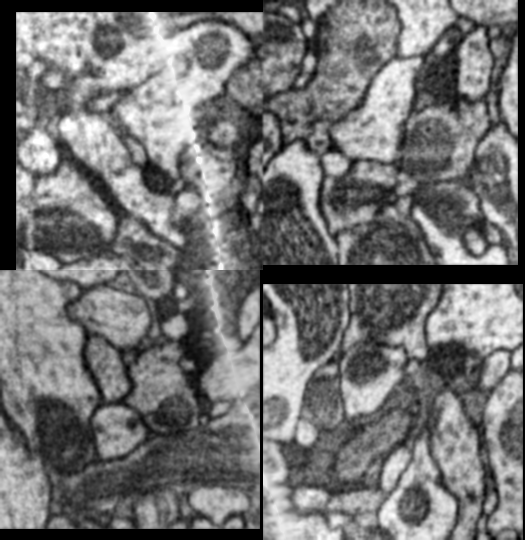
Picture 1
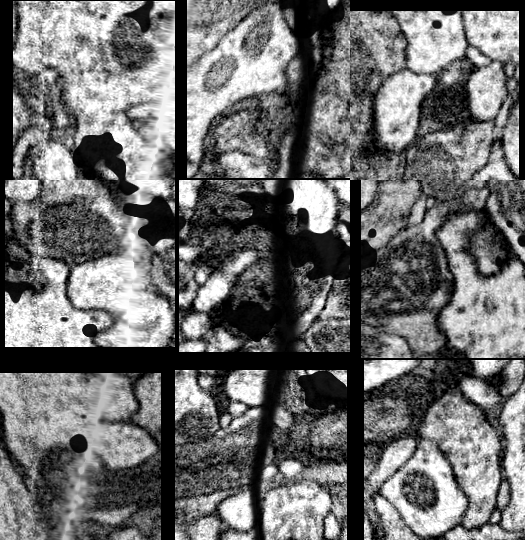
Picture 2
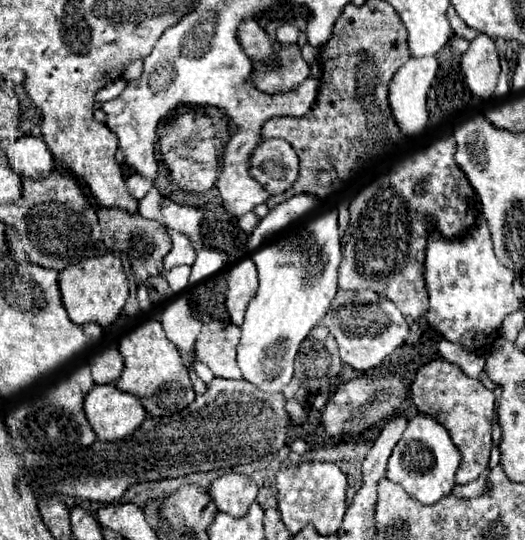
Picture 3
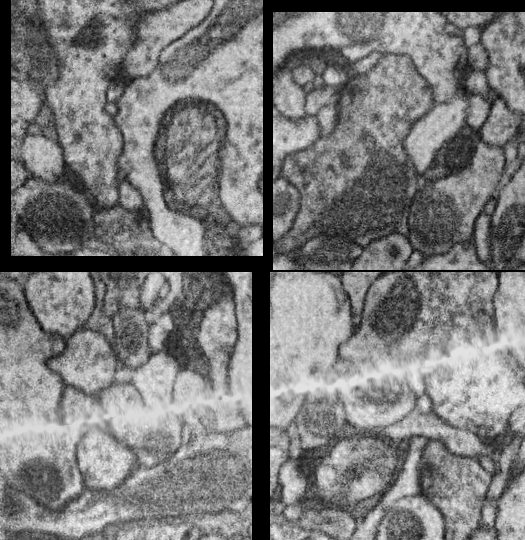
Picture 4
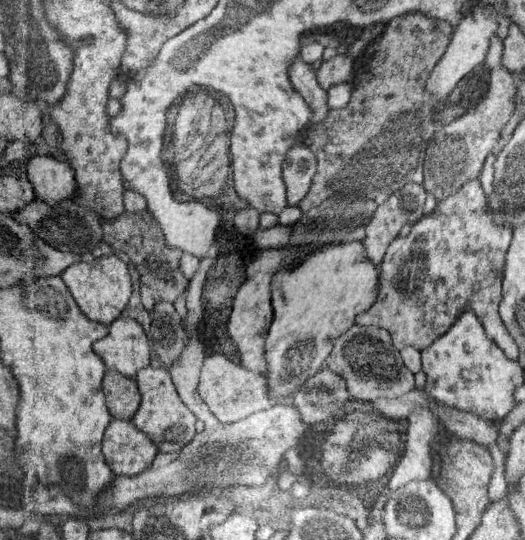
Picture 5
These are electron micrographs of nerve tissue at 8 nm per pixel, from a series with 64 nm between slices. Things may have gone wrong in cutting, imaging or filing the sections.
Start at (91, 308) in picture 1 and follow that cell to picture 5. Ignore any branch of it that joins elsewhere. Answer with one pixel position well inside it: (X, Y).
(127, 349)

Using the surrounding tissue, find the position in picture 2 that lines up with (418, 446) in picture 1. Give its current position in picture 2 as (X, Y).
(425, 434)

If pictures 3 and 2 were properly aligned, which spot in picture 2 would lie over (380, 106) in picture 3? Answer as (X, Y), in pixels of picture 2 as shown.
(371, 106)

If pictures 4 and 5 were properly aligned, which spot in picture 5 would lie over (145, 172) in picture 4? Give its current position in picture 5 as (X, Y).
(153, 170)

